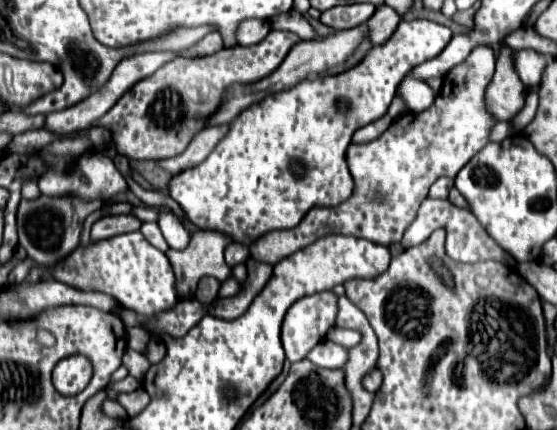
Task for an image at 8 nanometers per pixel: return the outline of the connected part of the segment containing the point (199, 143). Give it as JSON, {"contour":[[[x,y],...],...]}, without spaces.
{"contour":[[[217,125],[217,127],[207,127],[207,131],[196,135],[187,151],[181,153],[179,157],[173,159],[163,159],[159,161],[163,169],[167,169],[171,175],[177,175],[179,171],[183,171],[185,167],[195,167],[209,157],[209,153],[213,151],[213,147],[227,135],[229,125]]]}

